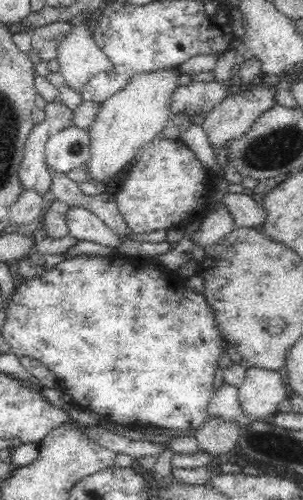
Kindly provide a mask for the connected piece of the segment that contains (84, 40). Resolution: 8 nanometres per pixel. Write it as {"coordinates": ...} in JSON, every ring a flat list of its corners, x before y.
{"coordinates":[[88,20,83,25,76,25,58,49,59,73,66,85,80,94,96,73,114,71,114,64,94,42,89,29,91,22]]}

